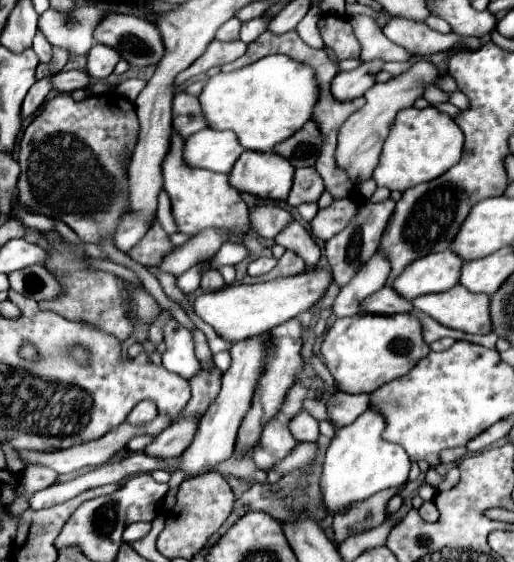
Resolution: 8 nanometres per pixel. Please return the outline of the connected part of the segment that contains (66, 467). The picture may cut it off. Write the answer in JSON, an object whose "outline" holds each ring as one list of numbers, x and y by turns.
{"outline":[[157,415,155,421,151,425,145,425,145,427,129,427,127,423,115,427,113,431,109,431,107,435,95,439,95,441,89,441,89,443,81,443,81,445,75,445,75,447,69,447,69,449,55,449,55,451,29,451,29,449,21,449,17,451,19,459,23,461,23,465,37,465,37,467,49,467,57,473,75,473,79,471,81,467,99,467,99,465,105,465,109,463,117,453,121,453,125,447,127,447,127,441,137,437,137,435,159,435,159,431,163,431,167,427,167,417,163,415]]}

